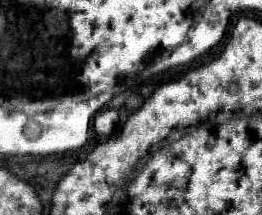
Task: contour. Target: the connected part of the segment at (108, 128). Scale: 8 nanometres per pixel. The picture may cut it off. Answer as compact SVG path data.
M104 109L94 117L94 129L100 135L112 135L118 123L118 113L116 109Z

